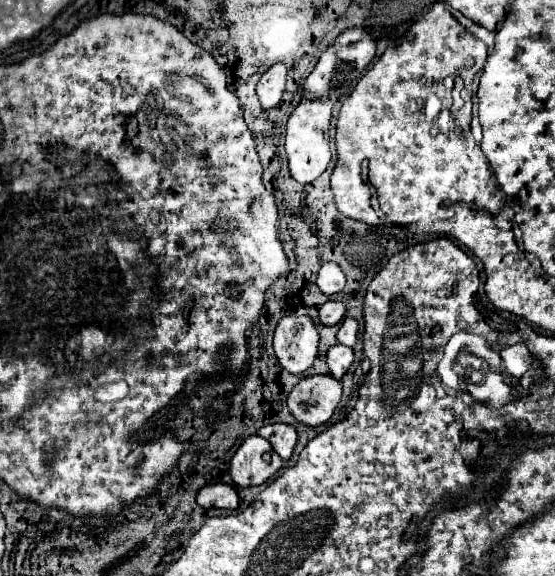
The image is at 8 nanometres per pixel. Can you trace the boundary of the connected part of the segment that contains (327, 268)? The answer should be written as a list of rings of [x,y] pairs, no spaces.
[[[325,262],[319,270],[319,276],[317,276],[317,286],[323,294],[327,296],[333,296],[337,292],[343,290],[345,286],[345,274],[343,270],[339,268],[339,264],[335,262]]]

